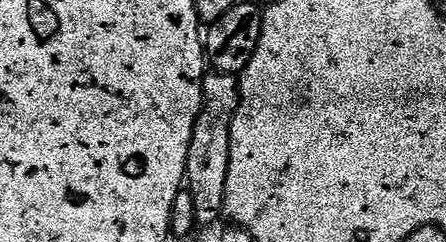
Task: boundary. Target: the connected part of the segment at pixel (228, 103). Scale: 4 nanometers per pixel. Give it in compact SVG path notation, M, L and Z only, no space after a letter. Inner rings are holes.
M210 72L202 80L202 107L200 116L196 116L196 128L192 128L192 144L188 144L188 164L186 165L185 189L190 191L192 204L196 208L198 226L210 226L219 217L223 217L226 208L226 185L228 184L228 164L232 152L232 120L238 111L242 87L233 74Z

